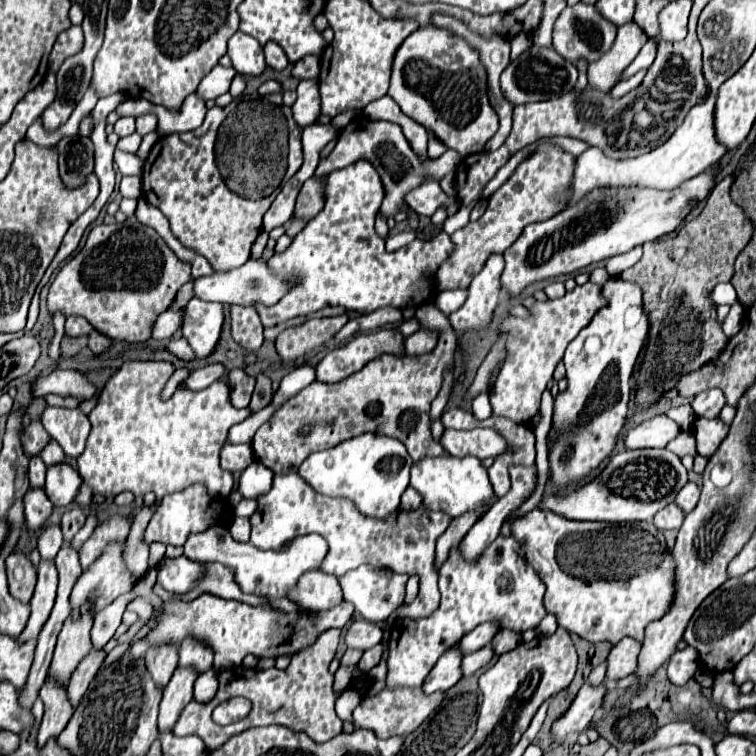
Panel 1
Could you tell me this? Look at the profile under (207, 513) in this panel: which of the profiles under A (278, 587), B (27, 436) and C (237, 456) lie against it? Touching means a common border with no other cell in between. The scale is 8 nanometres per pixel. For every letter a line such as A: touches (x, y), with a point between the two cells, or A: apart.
A: touches (205, 532)
B: apart
C: apart

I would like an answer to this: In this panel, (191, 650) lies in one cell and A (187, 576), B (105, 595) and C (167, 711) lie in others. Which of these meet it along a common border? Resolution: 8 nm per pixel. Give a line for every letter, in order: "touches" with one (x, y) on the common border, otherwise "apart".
A: apart
B: apart
C: touches (192, 666)

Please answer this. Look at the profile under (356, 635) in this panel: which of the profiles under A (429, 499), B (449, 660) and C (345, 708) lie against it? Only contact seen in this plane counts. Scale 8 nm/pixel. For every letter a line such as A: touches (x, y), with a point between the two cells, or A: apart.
A: apart
B: apart
C: apart

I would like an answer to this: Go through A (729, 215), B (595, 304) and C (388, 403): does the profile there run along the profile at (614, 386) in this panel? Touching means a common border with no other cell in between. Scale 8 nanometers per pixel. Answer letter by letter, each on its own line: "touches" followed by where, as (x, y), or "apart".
A: touches (642, 304)
B: touches (589, 322)
C: apart

